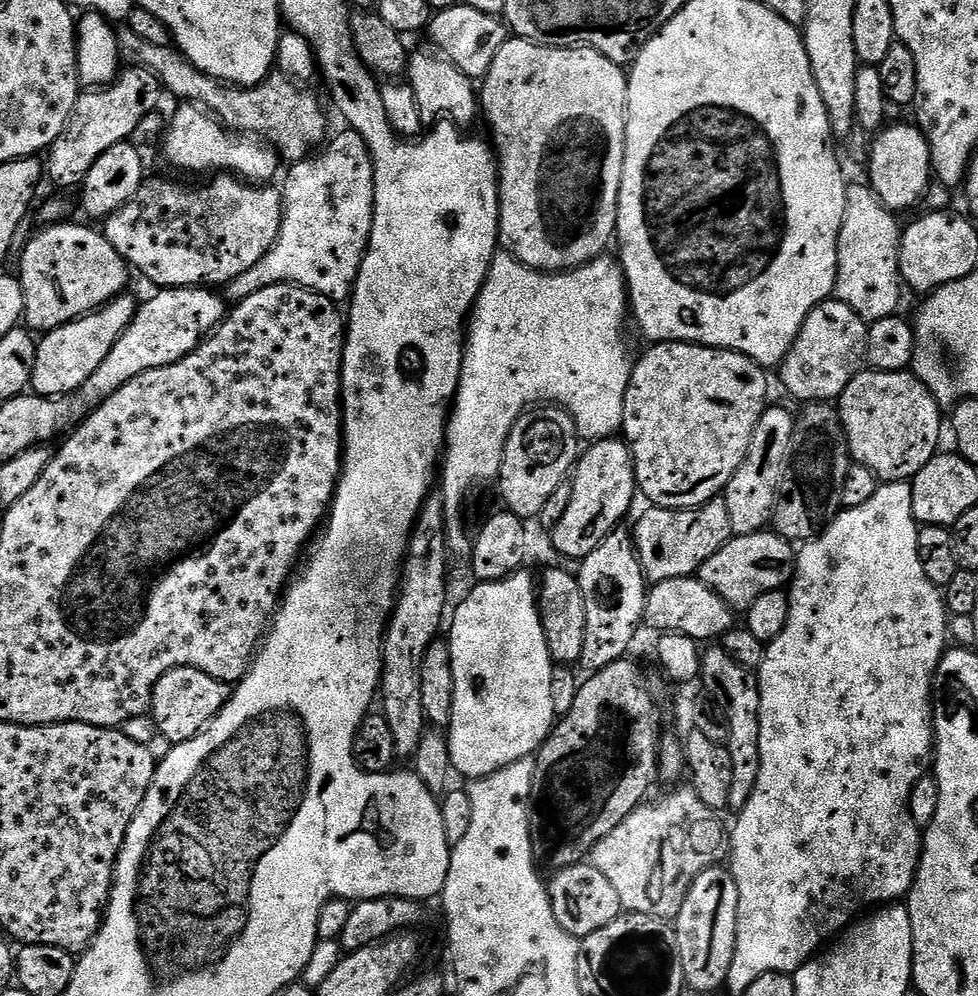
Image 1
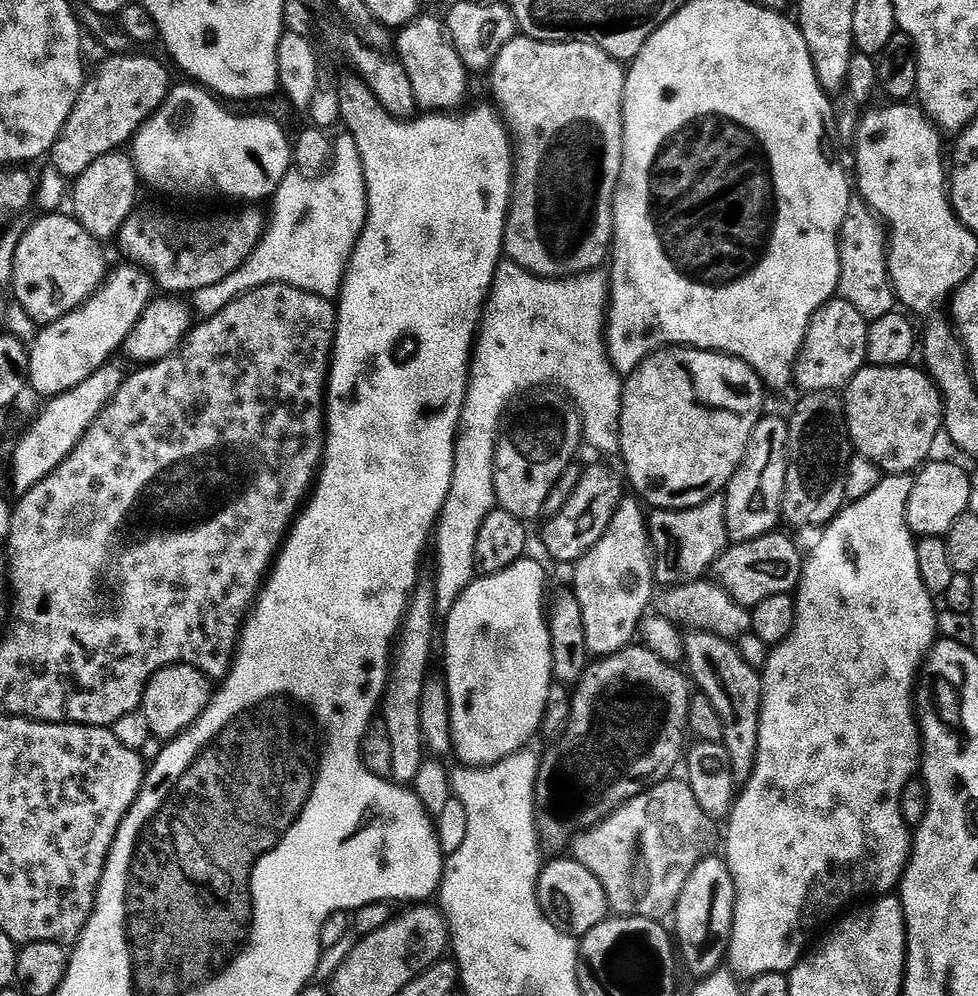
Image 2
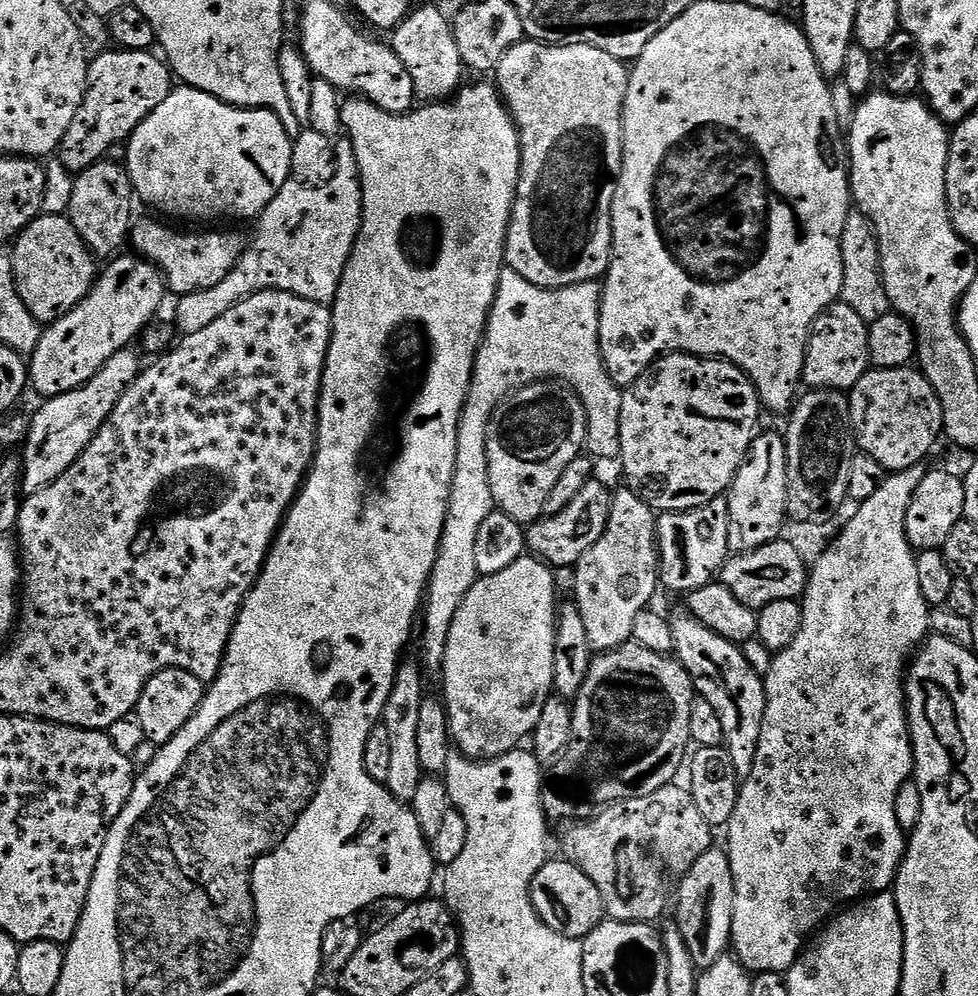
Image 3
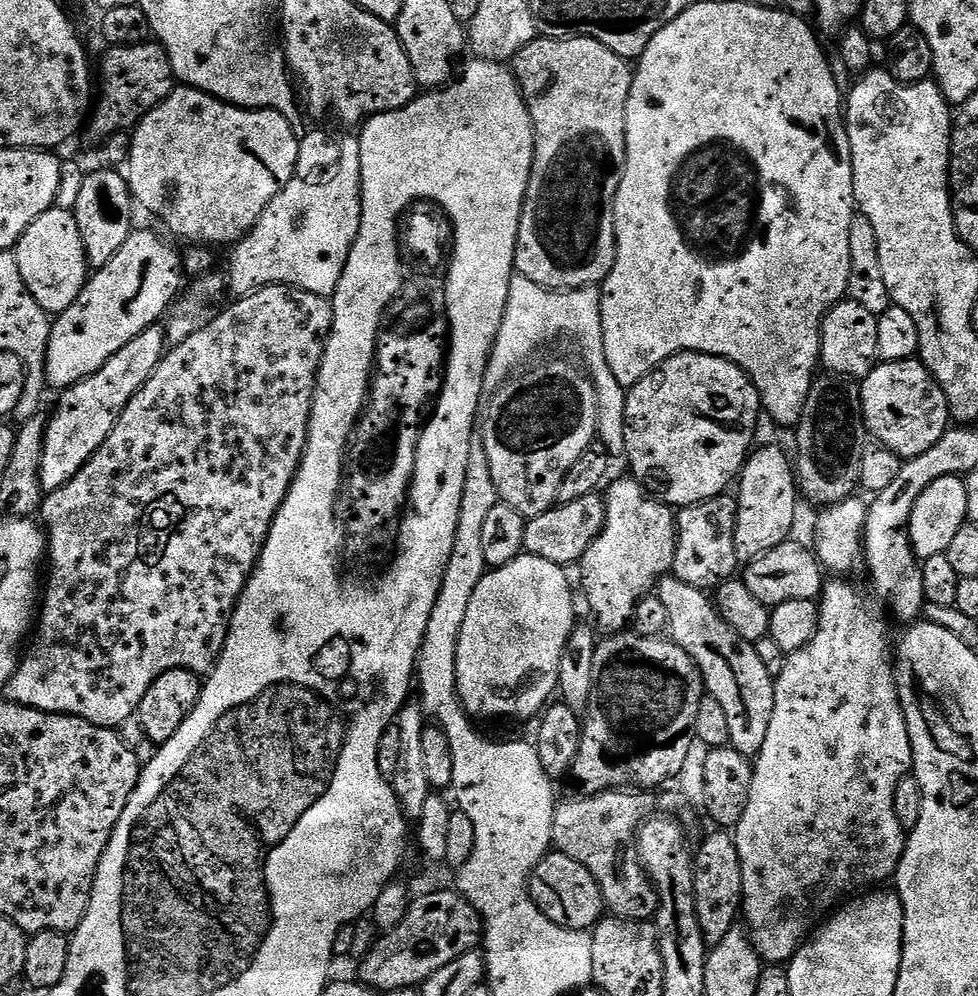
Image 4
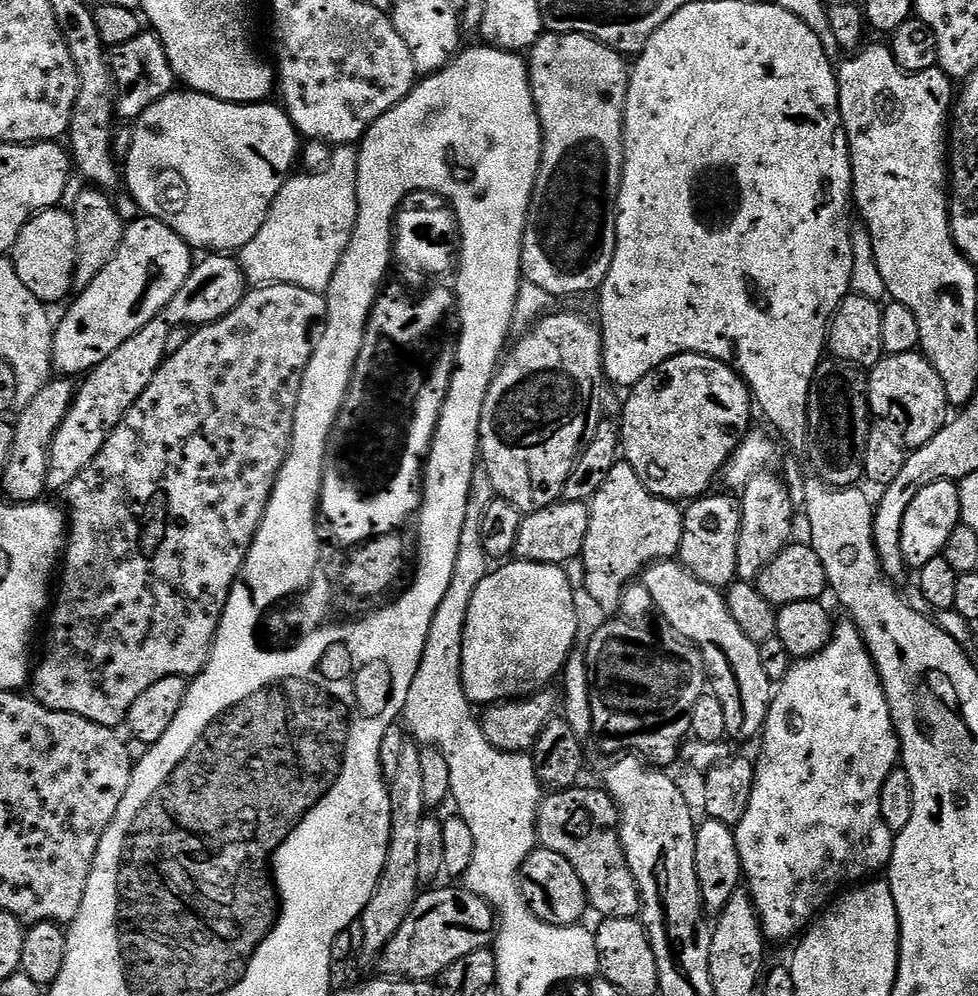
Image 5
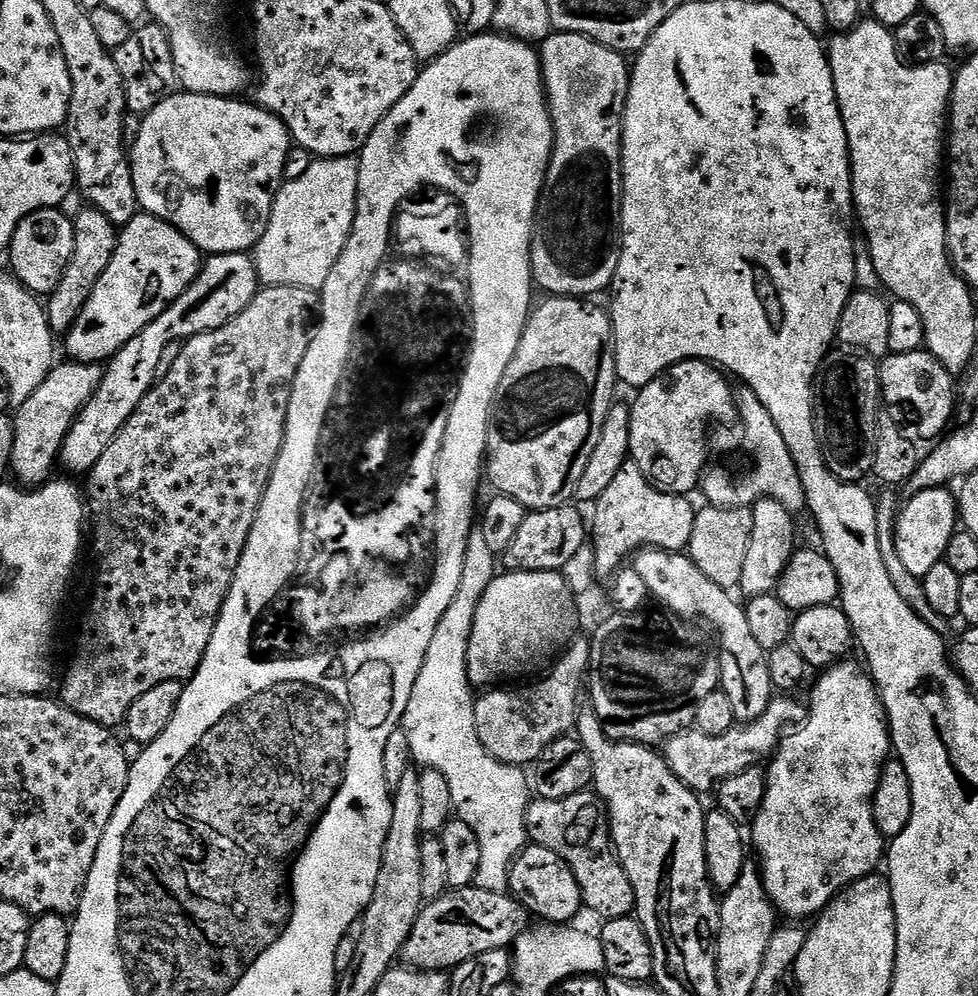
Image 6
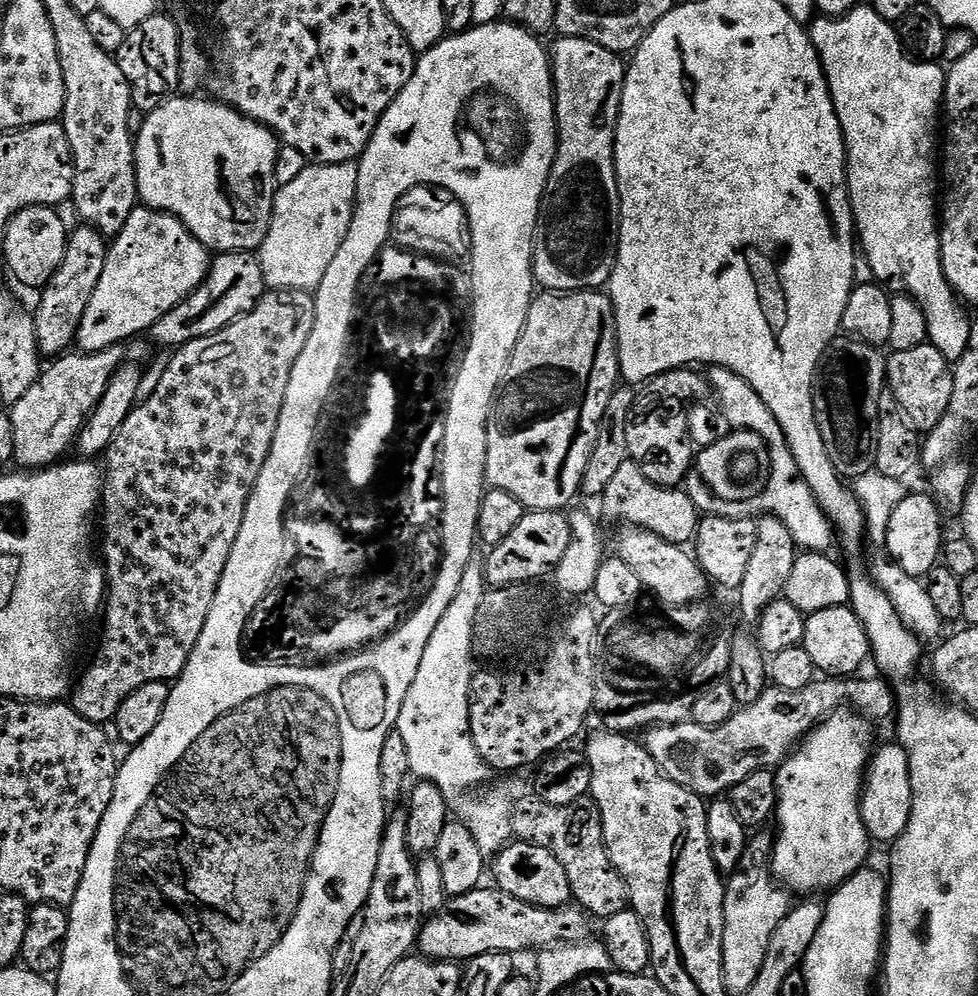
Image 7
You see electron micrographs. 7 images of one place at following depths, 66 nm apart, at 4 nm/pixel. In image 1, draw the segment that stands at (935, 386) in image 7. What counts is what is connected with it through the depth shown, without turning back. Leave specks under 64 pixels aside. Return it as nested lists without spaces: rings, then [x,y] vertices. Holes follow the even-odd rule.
[[[861,370],[846,386],[838,401],[844,433],[848,439],[848,455],[859,467],[869,468],[880,482],[908,482],[937,455],[940,444],[940,403],[911,371],[878,372]]]

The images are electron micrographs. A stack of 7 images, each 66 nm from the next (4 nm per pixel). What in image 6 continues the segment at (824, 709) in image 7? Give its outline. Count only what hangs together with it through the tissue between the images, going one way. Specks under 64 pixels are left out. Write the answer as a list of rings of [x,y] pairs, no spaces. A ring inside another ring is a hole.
[[[788,694],[777,695],[768,703],[768,708],[757,720],[741,723],[721,736],[707,736],[695,730],[680,732],[677,736],[670,737],[663,745],[664,760],[675,776],[693,792],[711,793],[726,778],[734,778],[734,774],[742,774],[742,770],[763,765],[780,747],[786,730],[805,719],[805,705],[802,706],[792,699],[796,698]]]

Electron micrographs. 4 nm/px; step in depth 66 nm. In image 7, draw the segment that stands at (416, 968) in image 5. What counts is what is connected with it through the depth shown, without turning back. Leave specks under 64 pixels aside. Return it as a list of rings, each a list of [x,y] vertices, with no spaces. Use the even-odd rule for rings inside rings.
[[[481,886],[470,894],[453,896],[449,899],[443,912],[429,915],[421,923],[420,939],[418,941],[419,955],[429,960],[447,960],[449,962],[467,962],[475,956],[490,954],[491,952],[528,952],[531,948],[543,950],[557,944],[582,944],[589,939],[592,932],[593,917],[589,916],[579,906],[565,906],[563,908],[539,908],[533,904],[522,902],[510,894],[500,891],[495,886]]]

